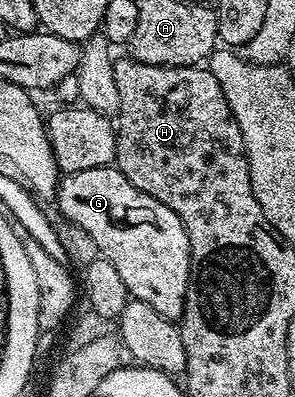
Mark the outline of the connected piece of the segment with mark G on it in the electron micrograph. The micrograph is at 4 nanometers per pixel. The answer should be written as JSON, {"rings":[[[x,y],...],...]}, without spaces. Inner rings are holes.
{"rings":[[[110,164],[64,175],[57,183],[55,206],[66,223],[87,232],[95,240],[98,255],[115,264],[115,272],[119,272],[133,298],[143,300],[143,304],[151,304],[159,316],[180,319],[185,311],[185,293],[189,283],[189,237],[179,216],[175,216],[167,204],[159,204],[159,200],[155,200],[155,196],[147,196],[147,192],[139,192],[139,188],[135,188],[135,184],[131,184],[116,165]]]}

